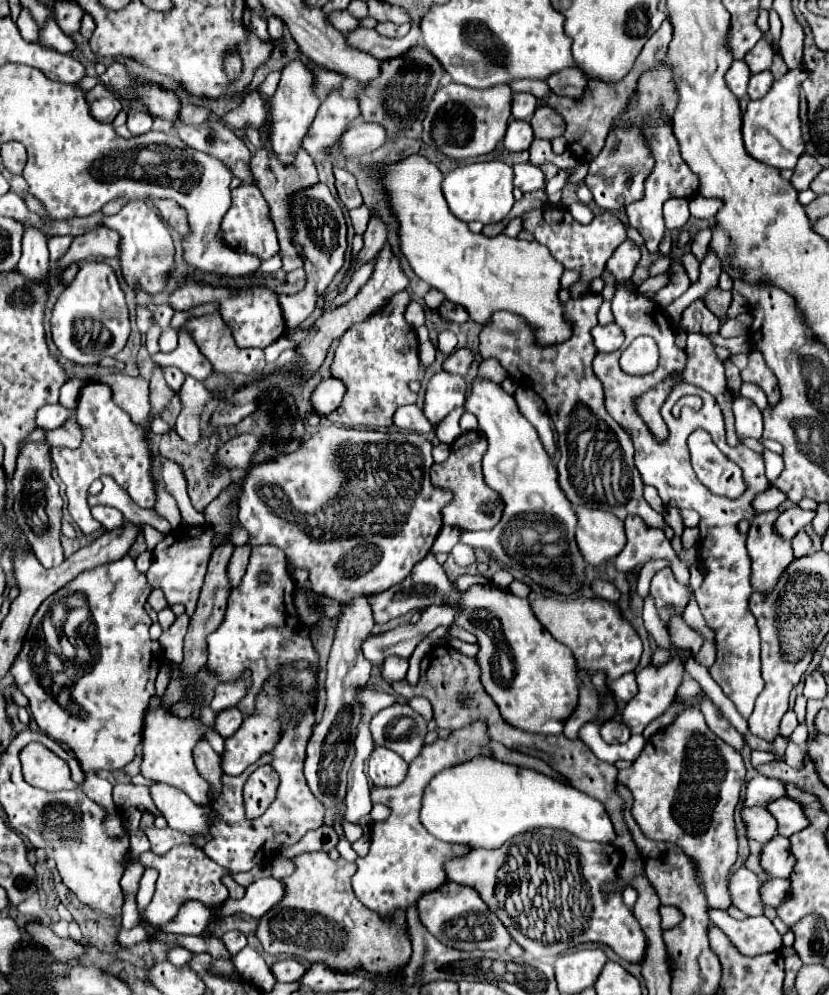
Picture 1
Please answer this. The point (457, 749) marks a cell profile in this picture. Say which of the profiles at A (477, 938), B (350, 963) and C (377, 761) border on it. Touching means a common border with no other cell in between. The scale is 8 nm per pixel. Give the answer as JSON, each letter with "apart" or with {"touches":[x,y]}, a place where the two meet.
{"A":{"touches":[428,893]},"B":{"touches":[367,906]},"C":{"touches":[398,783]}}

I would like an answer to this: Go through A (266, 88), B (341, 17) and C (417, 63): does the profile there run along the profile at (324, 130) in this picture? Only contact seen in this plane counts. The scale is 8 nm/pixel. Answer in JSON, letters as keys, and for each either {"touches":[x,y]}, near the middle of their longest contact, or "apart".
{"A":"apart","B":"apart","C":{"touches":[358,107]}}

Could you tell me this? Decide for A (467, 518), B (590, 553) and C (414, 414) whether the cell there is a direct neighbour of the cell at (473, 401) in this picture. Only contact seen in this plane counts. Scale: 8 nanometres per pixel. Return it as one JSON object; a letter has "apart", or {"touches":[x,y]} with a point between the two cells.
{"A":{"touches":[488,486]},"B":{"touches":[575,538]},"C":"apart"}

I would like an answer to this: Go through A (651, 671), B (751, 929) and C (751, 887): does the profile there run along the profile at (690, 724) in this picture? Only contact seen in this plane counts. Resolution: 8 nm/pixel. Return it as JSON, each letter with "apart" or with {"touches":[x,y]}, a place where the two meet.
{"A":{"touches":[677,686]},"B":{"touches":[717,908]},"C":{"touches":[728,889]}}

